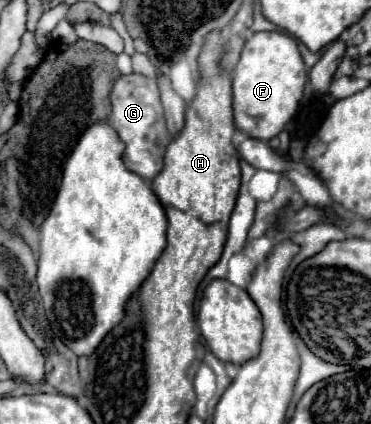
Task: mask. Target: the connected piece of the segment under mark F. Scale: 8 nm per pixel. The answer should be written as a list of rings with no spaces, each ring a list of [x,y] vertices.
[[[255,32],[243,46],[233,72],[233,118],[235,126],[251,138],[271,140],[297,114],[307,68],[297,42],[285,32]]]

